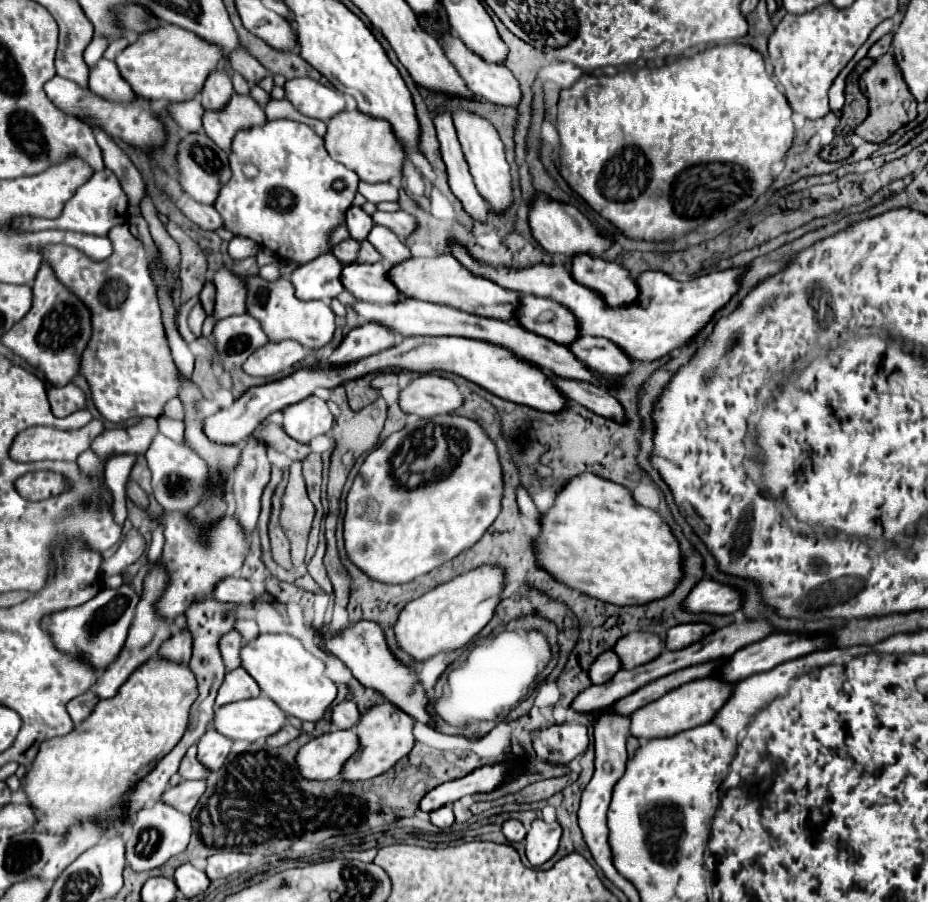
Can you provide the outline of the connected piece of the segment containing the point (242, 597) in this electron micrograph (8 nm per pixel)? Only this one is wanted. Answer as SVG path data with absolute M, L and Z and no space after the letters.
M230 576L230 580L222 580L222 584L218 584L218 588L214 588L214 598L220 602L236 602L236 604L248 606L258 598L258 594L254 592L254 588L248 580Z

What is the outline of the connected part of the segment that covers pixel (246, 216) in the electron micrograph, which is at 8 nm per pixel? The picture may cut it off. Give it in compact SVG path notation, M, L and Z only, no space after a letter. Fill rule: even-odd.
M272 120L264 126L242 130L236 134L232 144L230 168L232 178L222 186L214 204L224 218L226 230L230 230L234 236L246 236L256 244L272 250L280 260L296 262L300 266L332 252L330 234L336 226L344 224L346 210L352 206L354 194L358 190L358 176L328 156L324 140L316 132L312 132L306 124L292 120ZM336 180L346 184L344 190L334 190L332 184Z

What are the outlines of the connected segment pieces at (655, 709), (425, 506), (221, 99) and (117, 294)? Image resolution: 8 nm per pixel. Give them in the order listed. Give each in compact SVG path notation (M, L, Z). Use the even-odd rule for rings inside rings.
M702 678L702 680L692 680L690 684L682 684L674 692L668 692L666 696L642 706L642 710L632 714L632 726L630 732L638 740L648 740L648 738L664 738L664 736L674 736L676 732L702 726L708 720L716 716L716 712L726 704L726 700L732 696L734 684L718 684L718 680Z
M458 414L420 418L388 436L364 460L346 498L344 542L348 556L372 580L386 584L410 582L476 544L500 514L502 494L504 478L496 444L476 420ZM414 476L420 476L420 480L410 486Z
M216 70L208 76L200 96L202 96L202 106L206 110L214 110L214 112L220 112L230 96L234 94L234 88L232 88L232 82L230 82L230 76L224 72L224 70Z
M128 224L114 226L108 232L108 238L112 240L114 256L110 256L106 262L86 260L82 252L66 244L42 246L42 260L50 264L56 280L62 282L62 286L66 286L70 292L74 292L86 304L86 308L90 308L92 338L82 356L80 374L90 384L92 402L98 408L98 412L110 422L124 422L128 418L142 418L142 416L158 418L162 414L164 404L180 392L182 382L178 378L178 368L172 360L166 334L162 334L156 286L148 274L148 258L142 248L142 242L138 242L138 238L130 234Z

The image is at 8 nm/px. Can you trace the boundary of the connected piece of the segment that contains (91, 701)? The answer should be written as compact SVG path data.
M92 690L90 692L84 692L82 696L76 696L74 700L70 700L70 704L66 706L66 710L68 710L72 722L74 724L80 724L94 710L96 702L98 702L98 698L94 696Z

